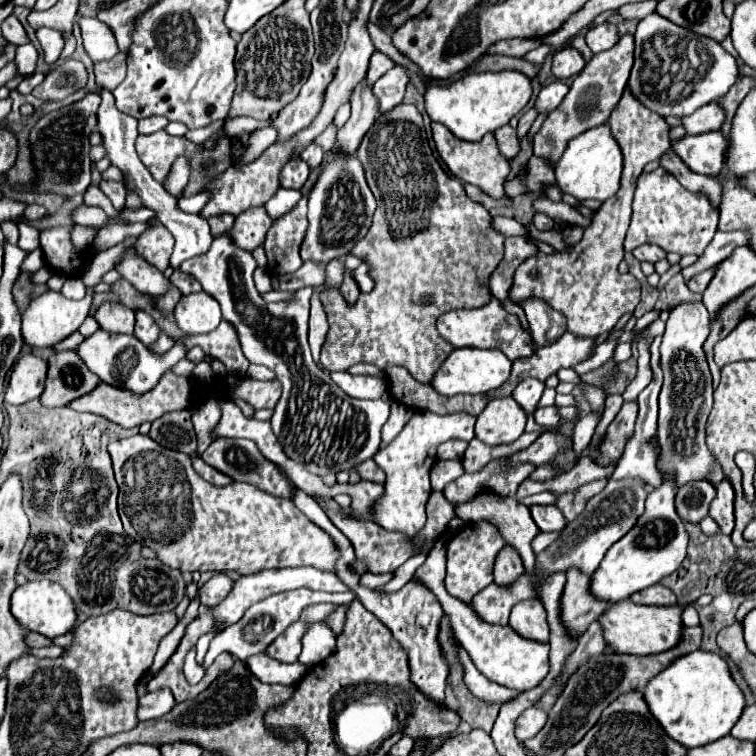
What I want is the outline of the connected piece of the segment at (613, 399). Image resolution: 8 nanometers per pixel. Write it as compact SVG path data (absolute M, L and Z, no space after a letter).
M609 394L609 396L605 398L605 412L603 412L603 418L601 418L601 422L599 422L597 430L595 430L595 436L593 436L591 444L589 444L591 448L595 448L595 442L597 442L597 438L605 434L607 426L609 426L609 424L611 424L611 420L617 416L617 412L619 412L621 404L623 404L623 398L621 398L619 394Z

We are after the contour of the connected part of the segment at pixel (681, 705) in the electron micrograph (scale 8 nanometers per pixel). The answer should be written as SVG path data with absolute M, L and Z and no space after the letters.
M705 650L673 660L669 668L649 680L643 698L663 730L685 748L703 746L727 736L745 706L745 698L729 674L727 662L719 654Z

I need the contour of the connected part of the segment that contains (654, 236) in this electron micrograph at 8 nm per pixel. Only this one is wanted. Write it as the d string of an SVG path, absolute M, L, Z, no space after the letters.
M659 166L653 172L643 172L637 178L631 226L625 236L625 250L631 252L641 244L657 244L665 252L677 252L679 256L701 256L717 230L717 222L719 212L709 204L709 200L705 200L703 194L687 192L671 172L665 172L665 168Z

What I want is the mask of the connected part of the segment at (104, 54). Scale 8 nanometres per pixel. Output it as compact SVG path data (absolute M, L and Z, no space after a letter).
M79 18L77 22L81 26L85 50L93 62L109 60L119 52L117 38L105 22L101 22L97 18Z

